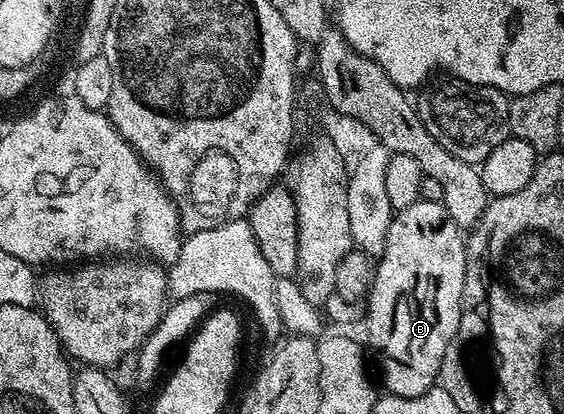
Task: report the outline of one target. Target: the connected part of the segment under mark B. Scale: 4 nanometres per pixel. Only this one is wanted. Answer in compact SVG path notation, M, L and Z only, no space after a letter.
M419 200L416 204L412 204L412 208L404 208L397 211L392 220L388 232L388 240L386 247L382 253L382 257L377 259L376 269L374 272L374 284L370 288L368 295L368 303L370 302L370 311L365 311L364 322L366 318L366 326L370 329L370 342L374 345L374 350L378 353L378 362L382 365L382 378L386 381L386 390L396 396L404 396L411 398L412 396L420 396L425 390L430 389L439 381L442 372L442 361L448 352L448 348L454 342L456 336L456 328L460 324L460 296L464 292L464 272L466 271L466 259L468 251L462 243L464 238L463 231L448 216L445 206L441 202L423 202Z

